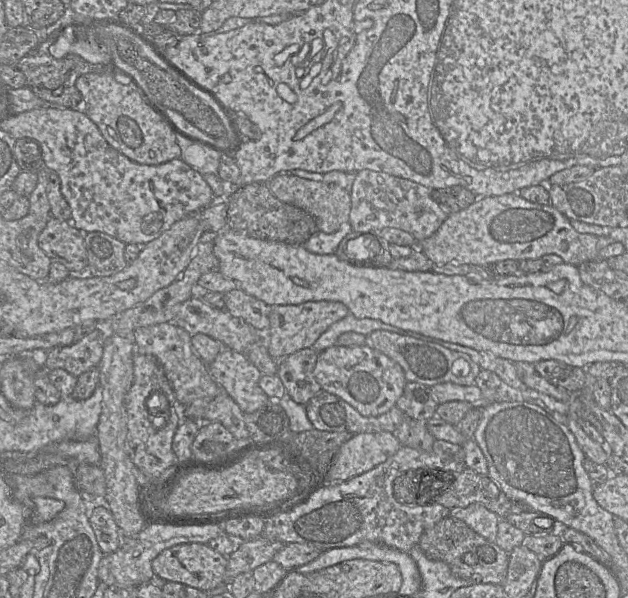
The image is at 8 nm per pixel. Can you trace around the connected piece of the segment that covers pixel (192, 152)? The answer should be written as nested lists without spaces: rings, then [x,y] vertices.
[[[177,132],[175,134],[181,148],[180,159],[201,175],[218,174],[221,151],[195,143]]]

